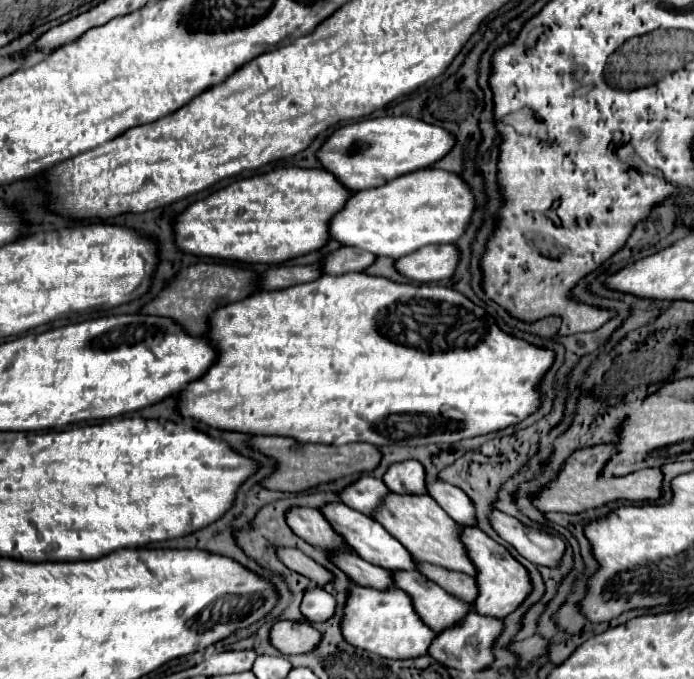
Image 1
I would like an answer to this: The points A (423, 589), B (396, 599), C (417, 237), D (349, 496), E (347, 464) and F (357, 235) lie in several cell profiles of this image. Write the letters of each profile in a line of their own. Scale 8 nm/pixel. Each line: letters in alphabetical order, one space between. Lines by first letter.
A
B
C F
D
E

